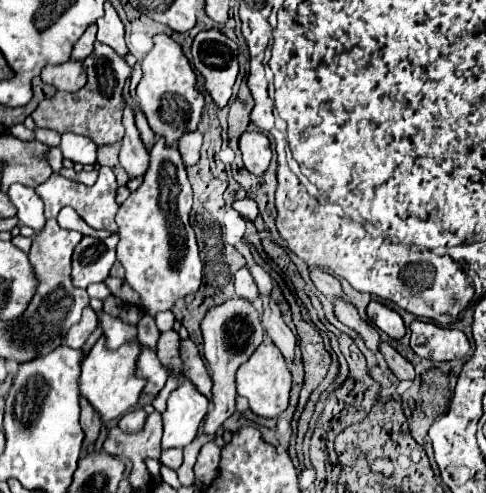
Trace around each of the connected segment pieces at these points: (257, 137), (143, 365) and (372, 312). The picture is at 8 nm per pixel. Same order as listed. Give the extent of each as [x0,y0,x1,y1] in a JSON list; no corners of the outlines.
[[240,132,272,176],[136,344,168,396],[368,302,406,340]]

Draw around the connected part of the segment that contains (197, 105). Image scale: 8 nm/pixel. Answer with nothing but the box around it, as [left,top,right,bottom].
[136,34,204,144]

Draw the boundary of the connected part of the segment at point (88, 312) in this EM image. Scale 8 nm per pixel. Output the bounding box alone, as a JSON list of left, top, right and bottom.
[66,306,98,348]

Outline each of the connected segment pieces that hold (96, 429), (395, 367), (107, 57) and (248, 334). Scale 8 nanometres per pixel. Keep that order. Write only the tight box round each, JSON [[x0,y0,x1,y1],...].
[[80,398,102,456],[380,342,414,380],[32,42,130,146],[202,298,264,434]]

